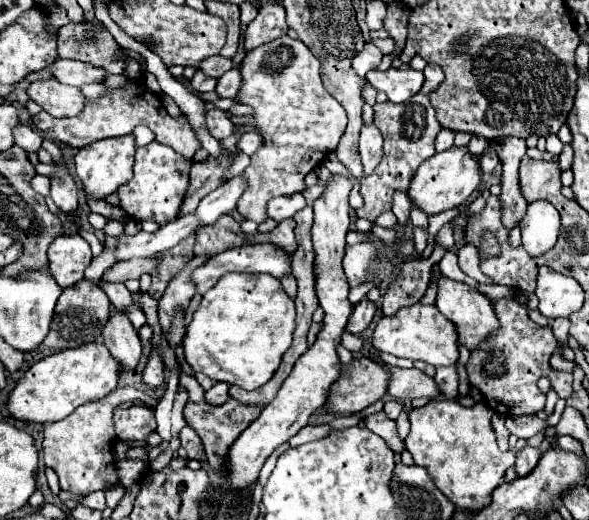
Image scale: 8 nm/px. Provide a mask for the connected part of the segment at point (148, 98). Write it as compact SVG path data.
M127 59L127 71L125 75L129 77L129 81L121 87L121 89L113 89L113 93L109 95L103 95L101 99L97 101L87 101L85 103L85 109L77 115L77 117L67 117L67 119L55 119L51 117L49 113L37 113L33 117L33 123L37 129L41 129L41 133L47 137L47 139L53 139L53 141L59 141L59 143L65 143L65 145L71 145L71 147L85 147L85 145L91 145L93 141L99 141L99 139L107 139L107 137L119 137L119 135L127 135L131 133L137 125L147 125L153 133L155 133L155 139L163 145L169 145L173 147L179 155L187 157L187 159L193 159L195 151L201 147L199 141L195 139L195 133L191 131L189 123L179 117L179 119L171 119L159 99L159 95L147 91L145 83L143 83L143 73L139 69L139 63L135 59Z

